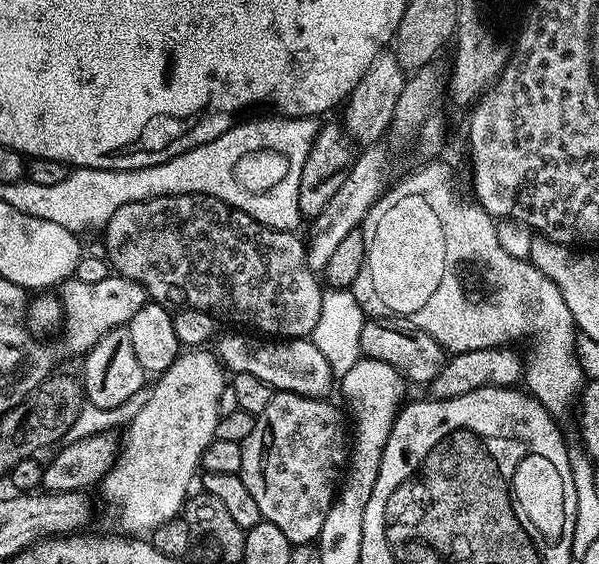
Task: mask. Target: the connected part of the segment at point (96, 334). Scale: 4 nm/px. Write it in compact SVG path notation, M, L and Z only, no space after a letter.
M114 273L107 275L105 281L97 281L97 285L85 285L72 277L58 288L57 296L63 304L63 347L76 357L86 355L106 331L126 327L133 313L149 302L146 289L137 281L129 281L123 275Z

